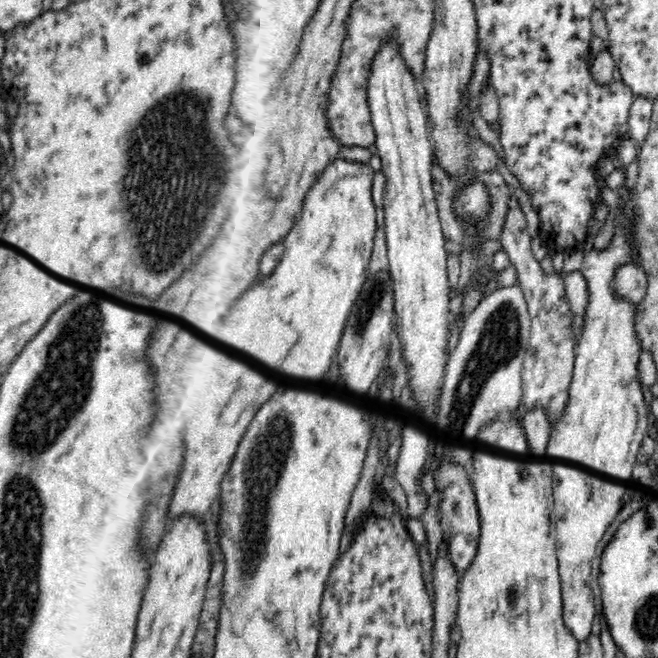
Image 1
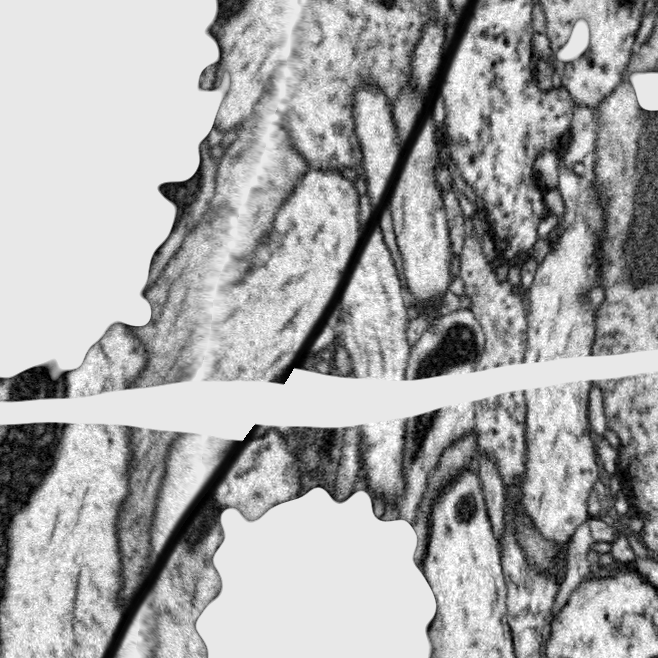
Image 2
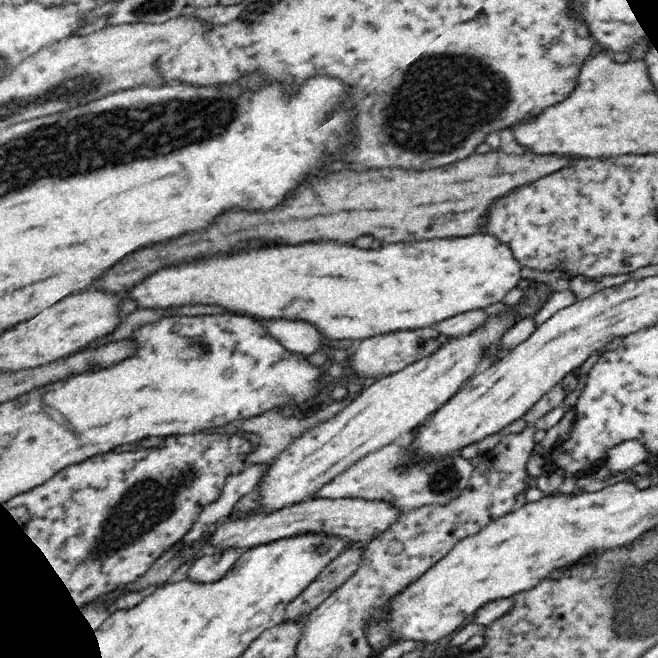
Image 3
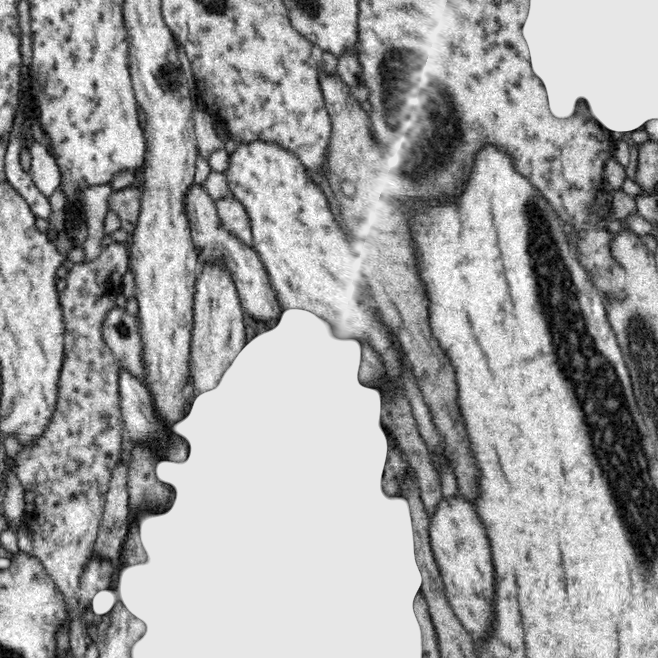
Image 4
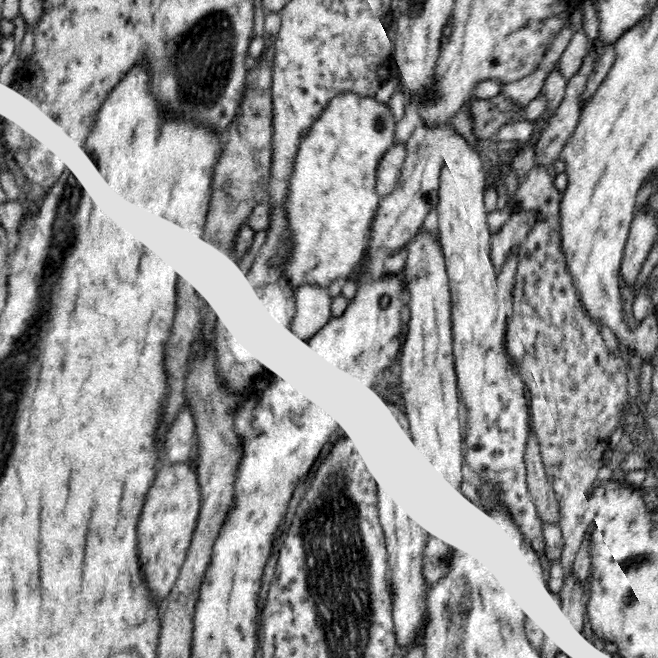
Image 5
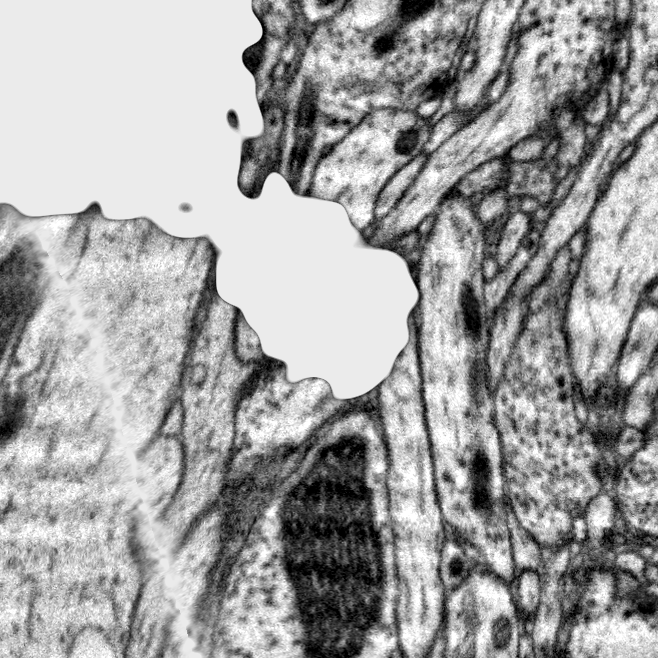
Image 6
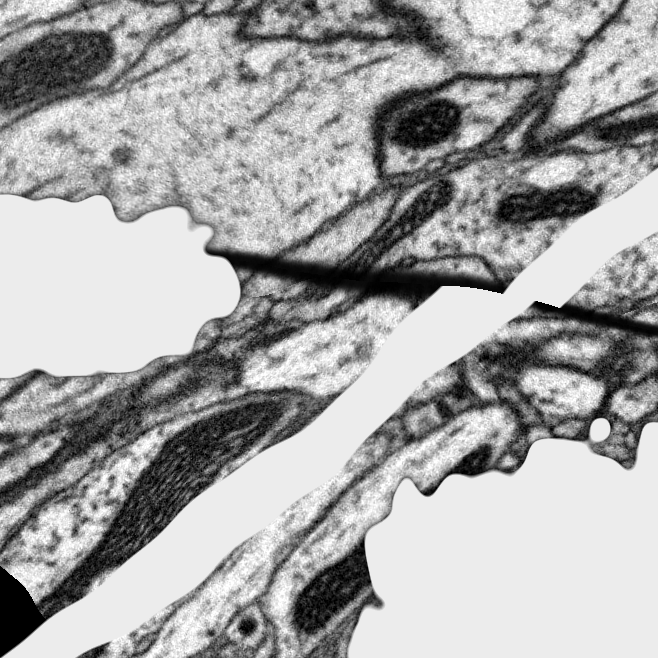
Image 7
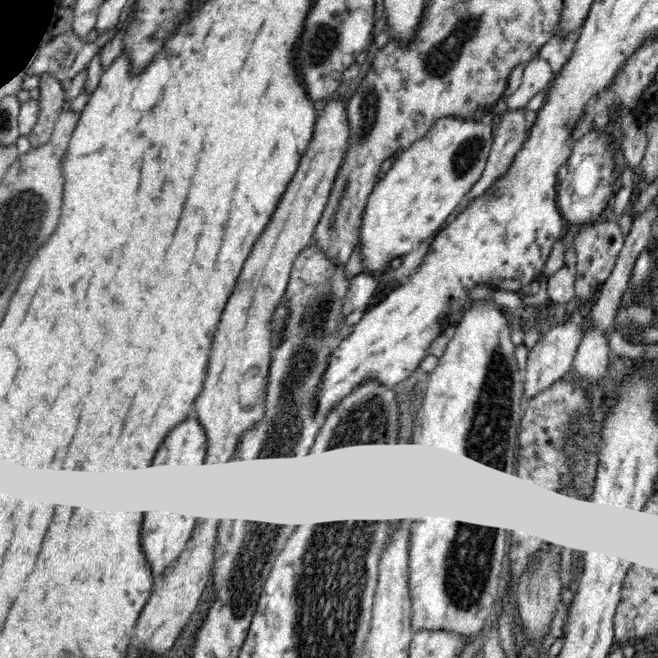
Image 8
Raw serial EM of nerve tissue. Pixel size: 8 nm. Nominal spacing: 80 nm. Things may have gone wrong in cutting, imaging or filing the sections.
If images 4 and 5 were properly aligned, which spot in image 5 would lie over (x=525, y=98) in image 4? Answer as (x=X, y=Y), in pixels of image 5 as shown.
(x=96, y=48)

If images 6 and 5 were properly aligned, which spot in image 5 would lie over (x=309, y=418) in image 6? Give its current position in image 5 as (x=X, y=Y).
(x=314, y=432)

